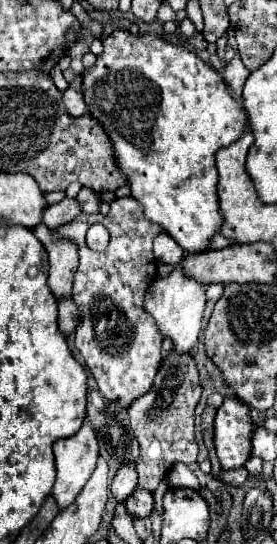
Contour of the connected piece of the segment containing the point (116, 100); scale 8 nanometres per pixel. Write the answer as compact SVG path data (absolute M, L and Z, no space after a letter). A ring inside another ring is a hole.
M117 30L113 32L109 38L103 40L103 54L97 56L97 64L89 70L83 72L83 96L85 102L89 106L89 112L103 124L105 132L109 134L109 138L113 140L113 148L115 148L115 160L121 168L121 172L127 176L129 180L129 188L131 188L131 196L137 198L143 206L145 218L159 224L183 250L199 254L209 250L209 244L213 240L215 234L219 234L221 228L221 210L219 210L219 202L217 202L217 168L215 168L215 154L219 148L225 148L229 144L233 144L243 130L247 128L247 114L245 108L241 106L241 102L237 102L231 96L231 90L227 86L227 82L223 80L223 74L219 74L217 70L213 70L209 64L205 64L195 52L183 48L183 46L175 46L171 42L167 42L163 36L155 36L155 34L143 34L143 36L135 36L127 30Z

